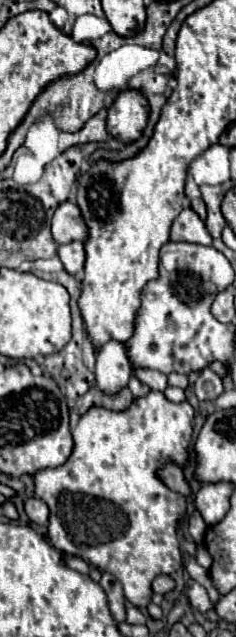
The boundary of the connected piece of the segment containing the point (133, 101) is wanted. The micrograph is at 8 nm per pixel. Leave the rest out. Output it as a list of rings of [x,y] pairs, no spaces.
[[[122,90],[108,108],[108,132],[122,142],[134,142],[140,138],[148,114],[150,106],[140,90]]]

